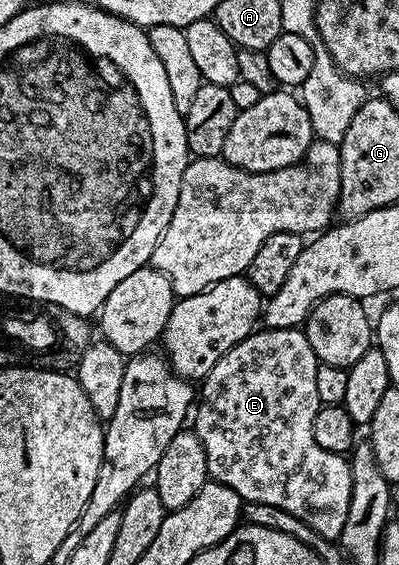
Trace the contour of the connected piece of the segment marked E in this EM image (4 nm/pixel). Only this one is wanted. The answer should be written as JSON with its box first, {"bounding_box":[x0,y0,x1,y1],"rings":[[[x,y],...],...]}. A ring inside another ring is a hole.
{"bounding_box":[194,328,350,542],"rings":[[[264,328],[238,342],[238,346],[234,346],[234,350],[224,355],[218,362],[218,366],[214,366],[214,370],[210,370],[210,374],[204,377],[198,388],[198,403],[194,408],[194,420],[196,416],[194,430],[206,450],[208,475],[215,483],[230,486],[230,490],[234,490],[241,501],[266,502],[267,505],[286,510],[288,514],[293,514],[300,521],[306,522],[320,536],[334,542],[339,539],[350,506],[350,468],[345,455],[324,450],[322,446],[318,446],[318,442],[314,442],[314,418],[321,406],[318,398],[318,361],[314,350],[310,350],[310,342],[306,334],[300,328]]]}

